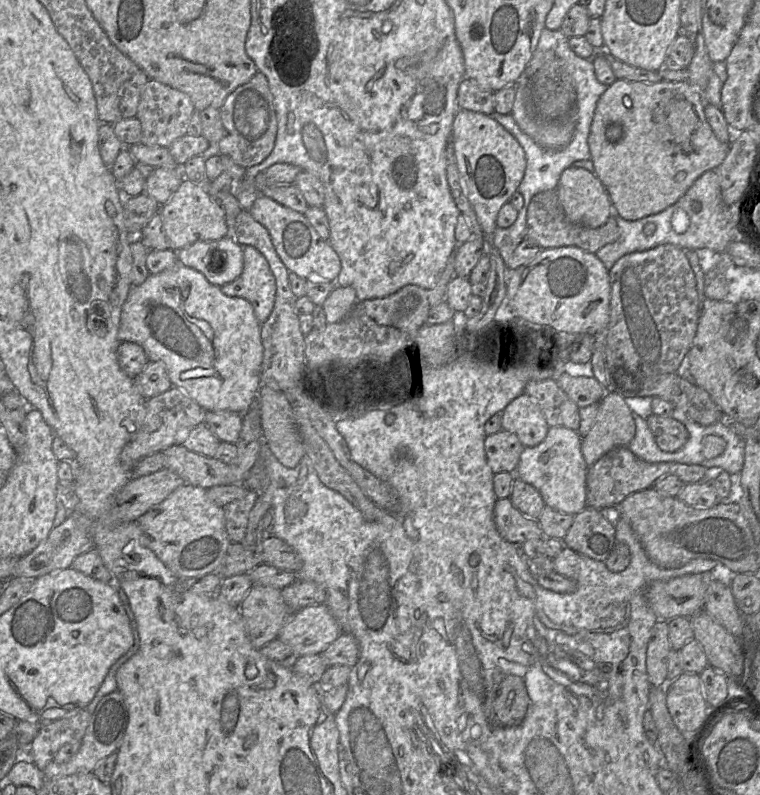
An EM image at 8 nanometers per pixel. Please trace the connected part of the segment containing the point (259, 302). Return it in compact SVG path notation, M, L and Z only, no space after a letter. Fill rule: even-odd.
M252 246L243 247L243 270L234 281L221 287L223 294L229 297L239 297L247 300L253 307L254 314L260 324L270 316L276 297L276 281L266 258Z

